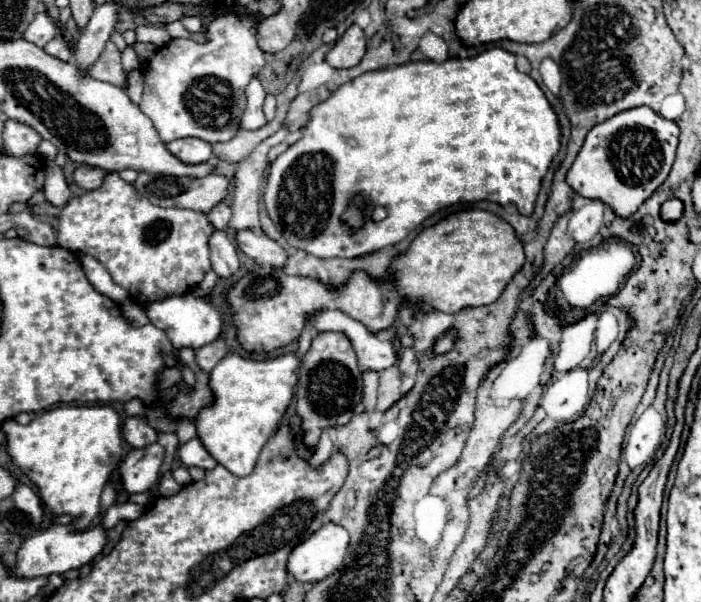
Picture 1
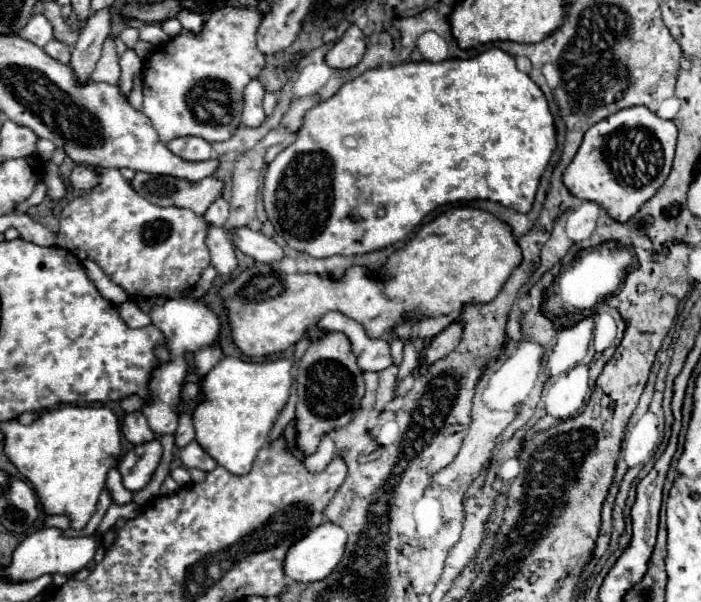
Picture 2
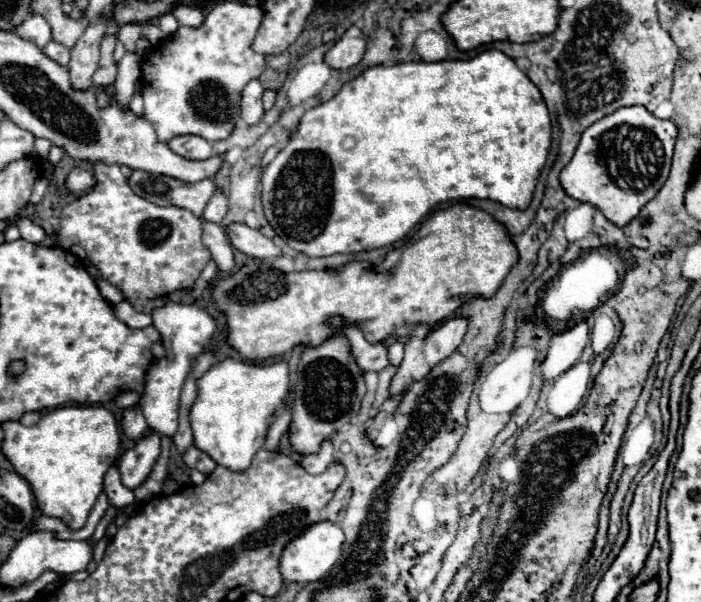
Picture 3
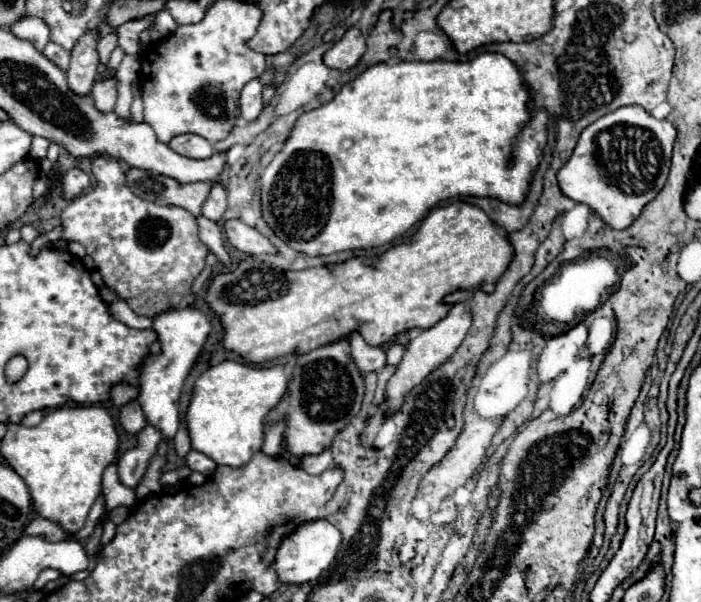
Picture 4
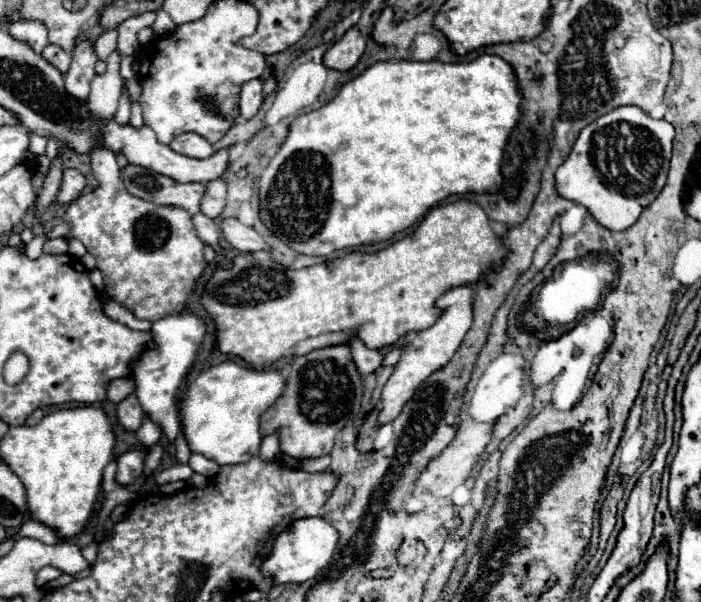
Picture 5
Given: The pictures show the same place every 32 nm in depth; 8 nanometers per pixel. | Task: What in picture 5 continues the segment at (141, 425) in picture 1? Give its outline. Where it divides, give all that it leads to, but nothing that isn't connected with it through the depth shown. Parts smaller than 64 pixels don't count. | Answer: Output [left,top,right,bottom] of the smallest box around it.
[116,394,144,430]

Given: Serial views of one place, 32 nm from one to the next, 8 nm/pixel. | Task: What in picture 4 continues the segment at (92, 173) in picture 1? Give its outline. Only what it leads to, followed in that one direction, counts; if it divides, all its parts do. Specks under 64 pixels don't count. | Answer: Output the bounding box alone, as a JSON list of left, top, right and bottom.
[62,168,90,200]

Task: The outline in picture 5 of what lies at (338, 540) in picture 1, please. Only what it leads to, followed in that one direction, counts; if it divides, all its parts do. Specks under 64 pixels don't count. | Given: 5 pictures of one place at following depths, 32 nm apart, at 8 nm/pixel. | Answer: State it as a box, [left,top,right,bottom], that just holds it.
[260,516,338,584]

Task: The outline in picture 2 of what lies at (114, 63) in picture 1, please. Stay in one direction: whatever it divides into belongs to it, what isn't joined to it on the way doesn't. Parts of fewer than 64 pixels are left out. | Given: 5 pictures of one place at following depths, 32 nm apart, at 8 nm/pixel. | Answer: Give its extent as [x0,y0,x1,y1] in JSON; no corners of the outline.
[92,38,120,84]

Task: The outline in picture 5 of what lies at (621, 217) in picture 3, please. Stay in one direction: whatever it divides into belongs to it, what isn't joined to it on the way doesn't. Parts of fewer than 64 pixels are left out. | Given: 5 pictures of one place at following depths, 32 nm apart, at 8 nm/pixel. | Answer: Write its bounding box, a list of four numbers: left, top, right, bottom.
[556,106,674,230]

